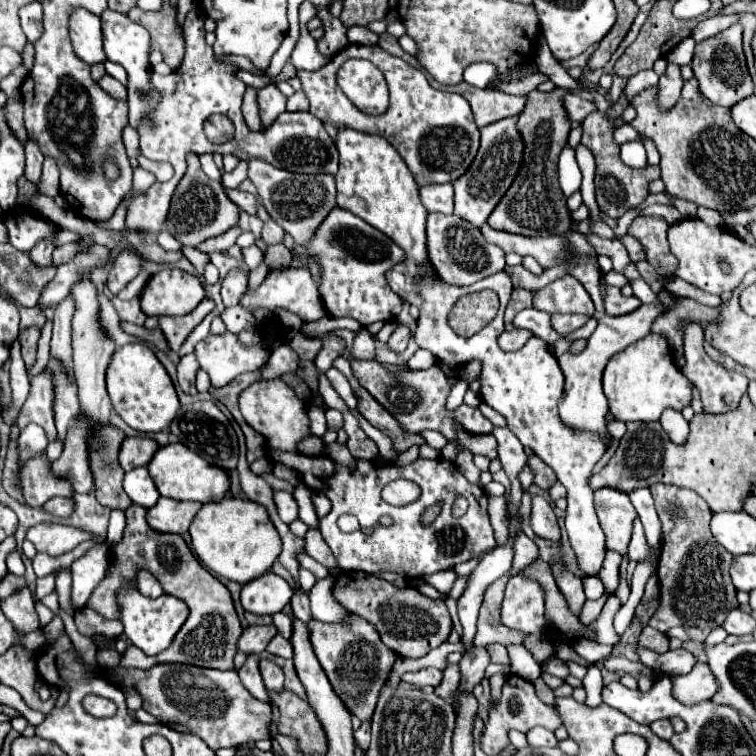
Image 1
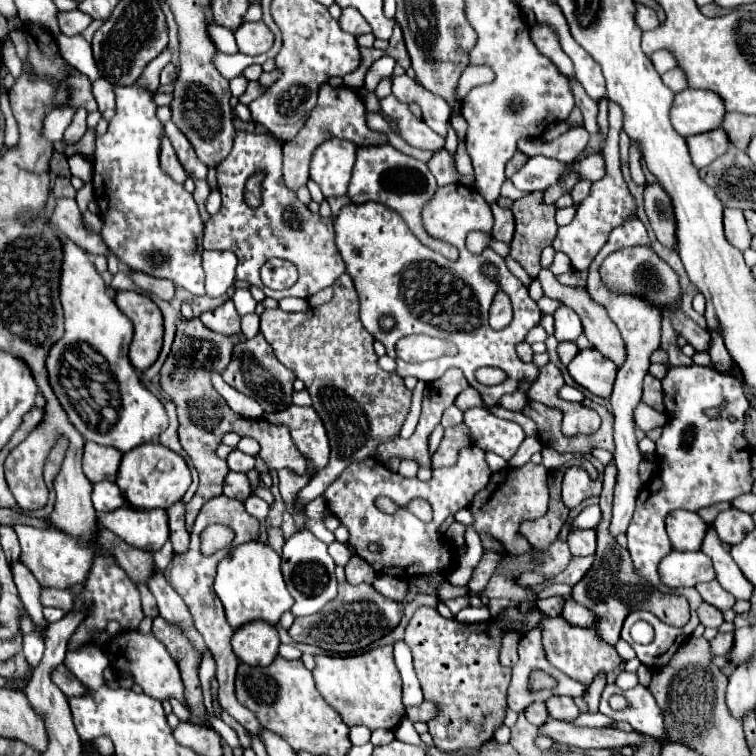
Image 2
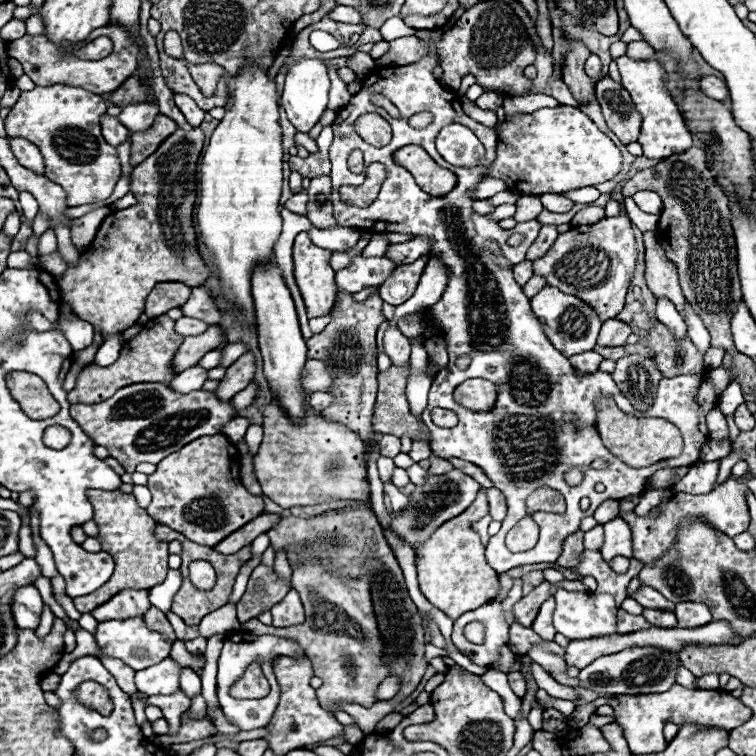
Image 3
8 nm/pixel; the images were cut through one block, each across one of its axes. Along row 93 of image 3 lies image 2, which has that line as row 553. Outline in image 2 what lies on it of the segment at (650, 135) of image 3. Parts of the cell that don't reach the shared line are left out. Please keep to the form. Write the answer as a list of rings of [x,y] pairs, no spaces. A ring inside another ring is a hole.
[[[670,366],[666,378],[661,381],[662,392],[664,392],[664,405],[670,422],[664,426],[662,436],[656,440],[656,456],[660,458],[658,462],[658,482],[650,482],[636,498],[636,510],[634,518],[628,526],[628,552],[632,556],[632,564],[636,568],[636,574],[644,574],[648,584],[666,590],[666,586],[658,578],[658,564],[660,560],[672,552],[672,544],[668,540],[668,534],[664,530],[664,518],[672,510],[692,510],[696,512],[698,508],[718,504],[718,502],[732,502],[736,496],[748,494],[752,488],[752,478],[750,478],[750,448],[748,442],[742,436],[744,428],[744,414],[748,410],[748,400],[742,392],[740,382],[730,376],[730,374],[720,374],[710,366]],[[714,406],[724,406],[722,416],[718,420],[706,418],[704,410],[714,408]]]

